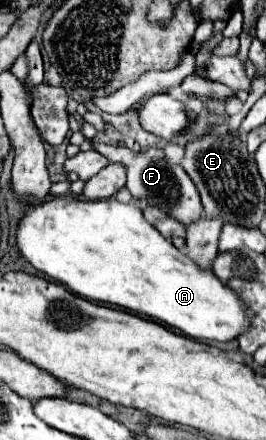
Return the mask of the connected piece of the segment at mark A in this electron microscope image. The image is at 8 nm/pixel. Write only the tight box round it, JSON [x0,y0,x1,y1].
[16,195,248,341]

